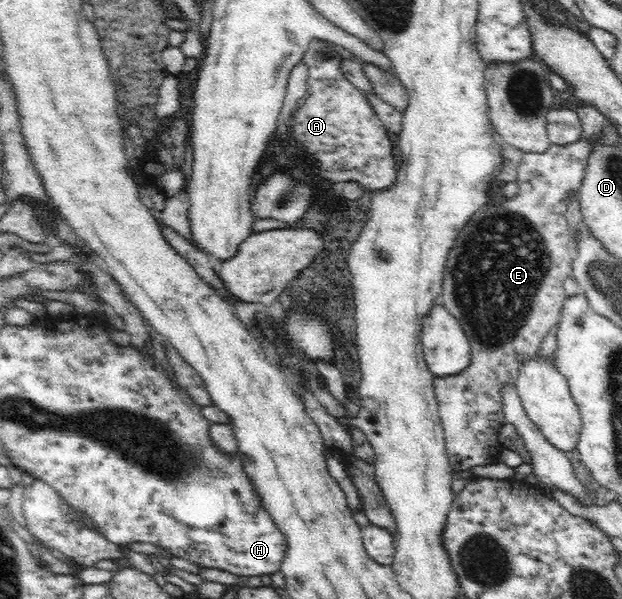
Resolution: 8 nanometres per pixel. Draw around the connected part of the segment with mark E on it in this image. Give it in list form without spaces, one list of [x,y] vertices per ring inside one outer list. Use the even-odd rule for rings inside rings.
[[[578,142],[575,144],[553,144],[548,145],[547,151],[543,152],[531,152],[523,153],[521,165],[517,168],[517,185],[519,190],[516,196],[503,201],[503,203],[494,206],[483,207],[482,210],[473,214],[473,217],[466,222],[465,227],[459,230],[457,239],[445,263],[443,271],[443,279],[440,291],[440,298],[443,307],[447,308],[447,311],[454,315],[458,322],[461,324],[463,330],[469,338],[471,344],[471,365],[467,369],[457,373],[457,375],[447,375],[443,377],[436,376],[433,379],[432,393],[435,394],[436,405],[439,406],[439,417],[441,429],[443,429],[443,441],[445,441],[445,448],[447,448],[447,461],[453,466],[454,472],[461,472],[471,470],[475,465],[489,465],[497,461],[500,454],[501,445],[499,441],[496,441],[495,433],[497,433],[497,427],[503,425],[506,421],[505,414],[503,413],[503,398],[499,397],[499,387],[501,384],[511,383],[515,384],[517,381],[517,375],[519,375],[519,358],[517,357],[533,357],[537,355],[537,349],[539,349],[541,341],[545,337],[545,333],[549,329],[555,329],[558,325],[559,317],[563,309],[563,301],[567,299],[567,294],[563,288],[563,283],[567,277],[572,277],[571,271],[573,271],[573,259],[575,257],[574,242],[571,238],[571,233],[568,227],[565,213],[567,213],[567,205],[571,203],[571,195],[577,194],[579,191],[580,180],[583,179],[584,169],[584,157],[585,153],[591,151],[592,143]],[[529,348],[534,348],[535,353],[531,353]]]

